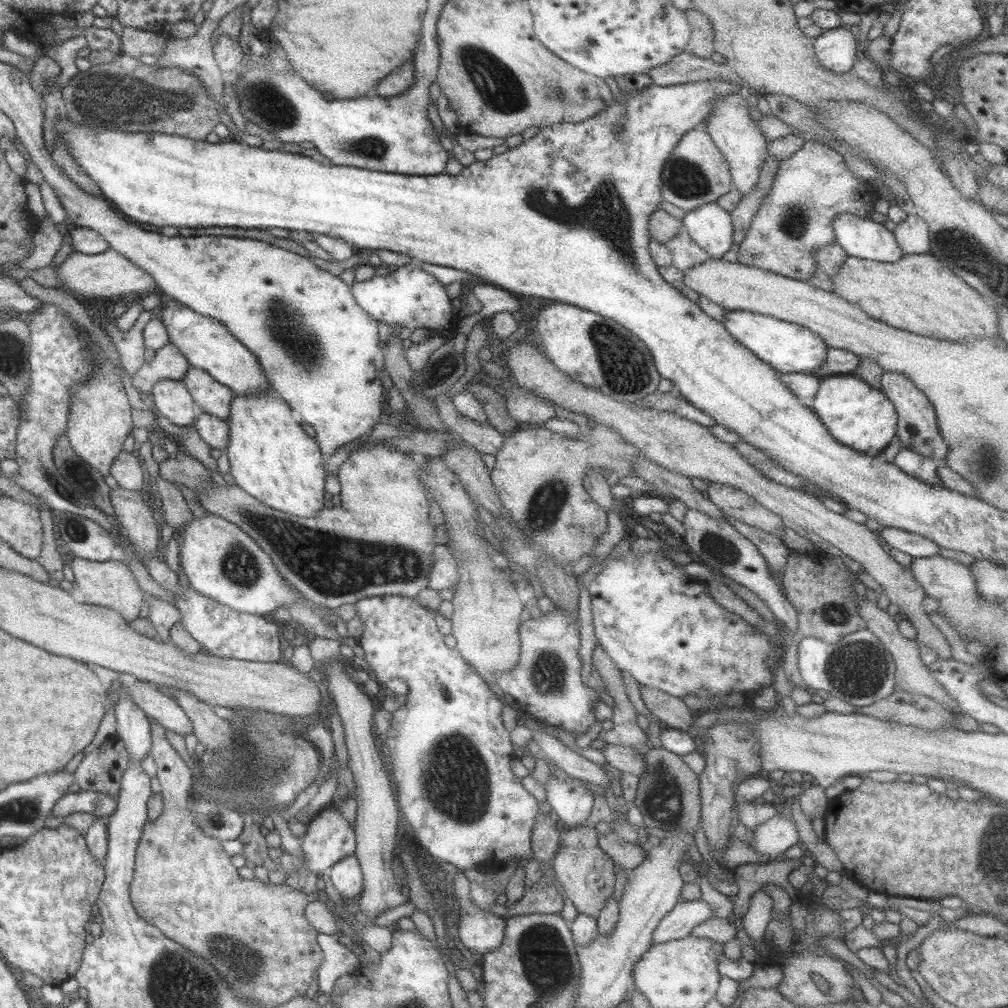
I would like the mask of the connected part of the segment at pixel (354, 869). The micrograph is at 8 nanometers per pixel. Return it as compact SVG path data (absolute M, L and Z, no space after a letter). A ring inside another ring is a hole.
M355 855L347 856L331 866L326 879L343 898L358 900L362 894L363 872Z

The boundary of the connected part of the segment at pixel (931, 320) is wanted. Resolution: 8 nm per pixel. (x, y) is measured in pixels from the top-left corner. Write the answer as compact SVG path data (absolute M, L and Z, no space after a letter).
M929 252L924 254L903 254L896 262L878 262L847 256L837 270L838 274L831 276L832 293L858 305L870 318L889 324L908 332L922 336L944 338L944 340L964 340L976 336L994 336L996 334L996 308L988 306L984 298L962 282L958 275L952 272L942 261Z

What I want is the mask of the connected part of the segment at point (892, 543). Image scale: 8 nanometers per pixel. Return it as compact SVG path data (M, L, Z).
M886 527L880 530L878 534L888 544L889 548L895 548L904 554L913 556L913 558L928 558L940 555L940 546L919 534L906 532L900 528Z

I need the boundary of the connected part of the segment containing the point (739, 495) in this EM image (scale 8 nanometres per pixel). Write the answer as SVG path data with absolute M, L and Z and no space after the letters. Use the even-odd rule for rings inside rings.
M711 481L706 492L726 515L782 538L784 524L779 514L764 508L753 496L739 488Z

